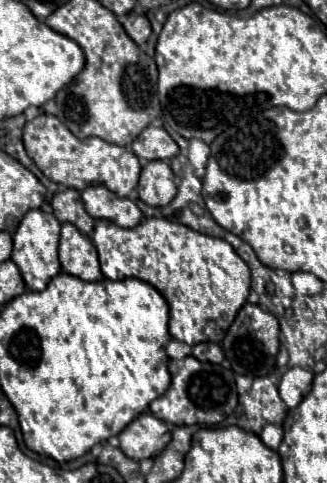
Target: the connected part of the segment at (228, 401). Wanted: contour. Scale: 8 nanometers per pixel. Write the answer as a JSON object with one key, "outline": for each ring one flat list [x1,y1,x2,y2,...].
{"outline":[[185,357,181,361,169,363,171,387,165,395,151,403,151,413,171,425,215,425,221,423,237,405,237,387,233,373,221,365,201,363,195,357]]}

